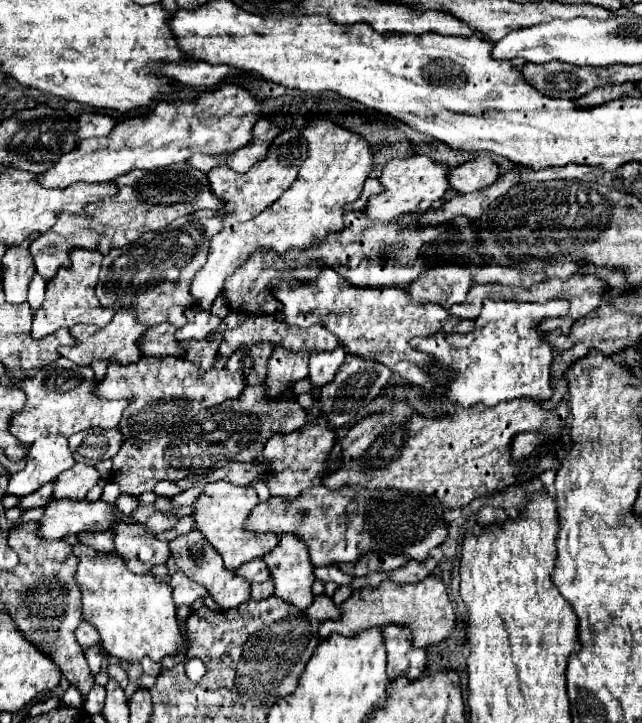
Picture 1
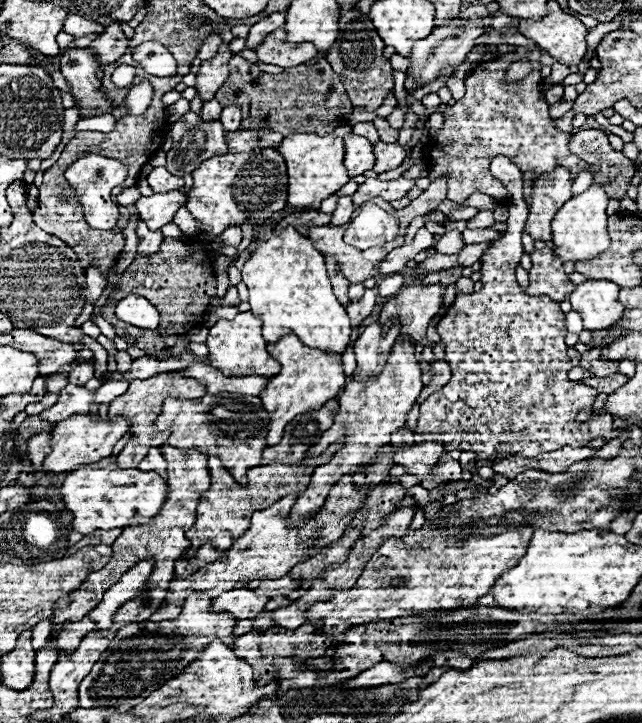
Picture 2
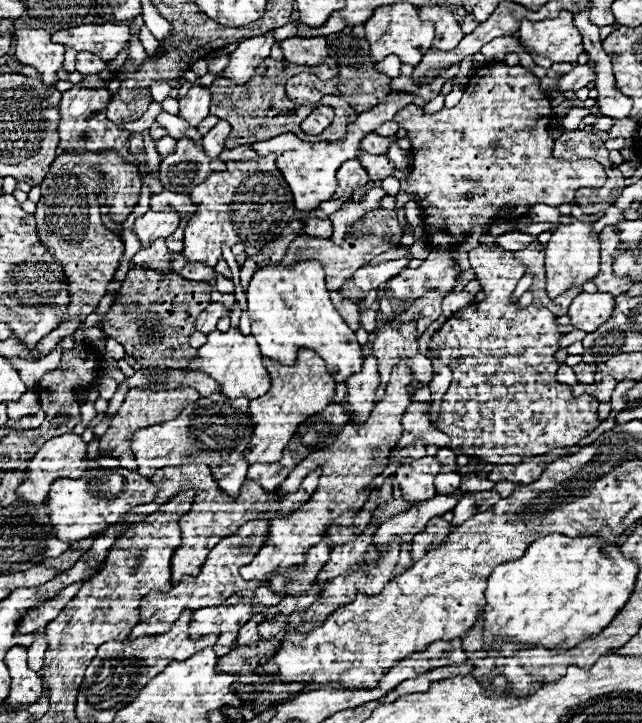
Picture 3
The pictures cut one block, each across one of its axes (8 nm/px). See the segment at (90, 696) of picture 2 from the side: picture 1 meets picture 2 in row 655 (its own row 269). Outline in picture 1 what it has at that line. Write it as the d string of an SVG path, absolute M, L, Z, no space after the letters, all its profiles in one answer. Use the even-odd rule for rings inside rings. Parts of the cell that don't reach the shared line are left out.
M216 214L212 218L182 216L158 232L144 234L126 248L110 250L110 254L104 256L100 280L96 284L100 304L114 308L132 306L136 308L140 320L148 326L170 322L176 328L182 328L186 324L184 310L196 304L190 294L192 276L206 264L208 258L208 250L202 248L202 242L216 236L222 226L224 214Z

